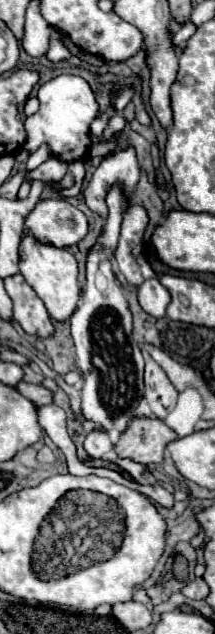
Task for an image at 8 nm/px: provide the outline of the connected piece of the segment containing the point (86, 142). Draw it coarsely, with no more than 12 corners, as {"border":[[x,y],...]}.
{"border":[[59,75],[41,85],[25,119],[33,153],[49,143],[65,163],[91,149],[99,113],[89,83]]}

